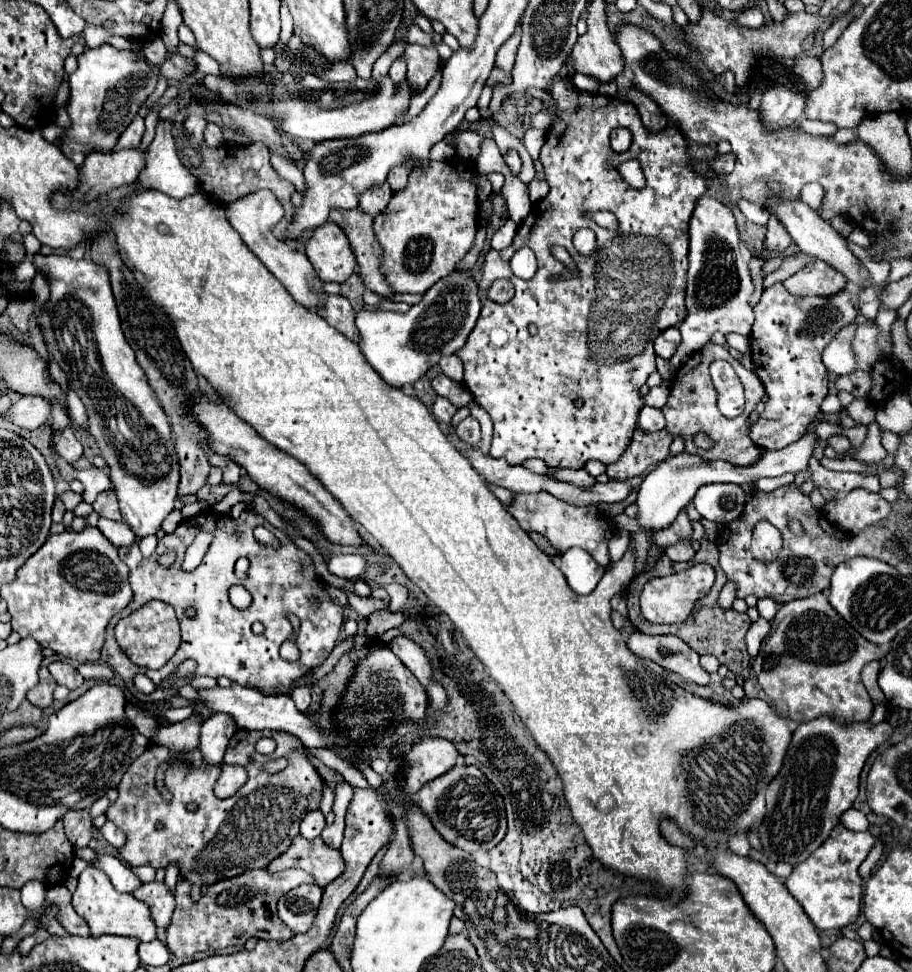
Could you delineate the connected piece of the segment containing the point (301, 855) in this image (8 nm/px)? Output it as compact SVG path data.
M297 835L291 847L267 865L267 871L275 873L291 867L299 867L311 873L317 885L327 887L333 879L337 879L345 871L345 861L341 857L341 851L323 843L321 837L307 841L301 835Z

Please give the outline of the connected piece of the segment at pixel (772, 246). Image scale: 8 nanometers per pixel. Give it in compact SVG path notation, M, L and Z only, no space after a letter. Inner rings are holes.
M773 215L769 217L767 235L765 235L765 243L763 245L765 245L767 251L775 251L775 253L781 253L781 251L785 251L791 245L791 237L787 235L785 227Z

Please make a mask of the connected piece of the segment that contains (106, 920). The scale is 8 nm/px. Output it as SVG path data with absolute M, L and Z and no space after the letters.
M87 865L87 869L79 875L79 885L77 891L73 893L73 909L77 911L79 917L87 921L91 937L123 935L123 937L135 937L139 941L153 941L157 937L149 907L145 907L145 903L135 899L131 893L115 891L109 877L93 865Z

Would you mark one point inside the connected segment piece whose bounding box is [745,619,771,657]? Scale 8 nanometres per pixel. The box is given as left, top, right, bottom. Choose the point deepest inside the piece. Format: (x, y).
(758, 631)

